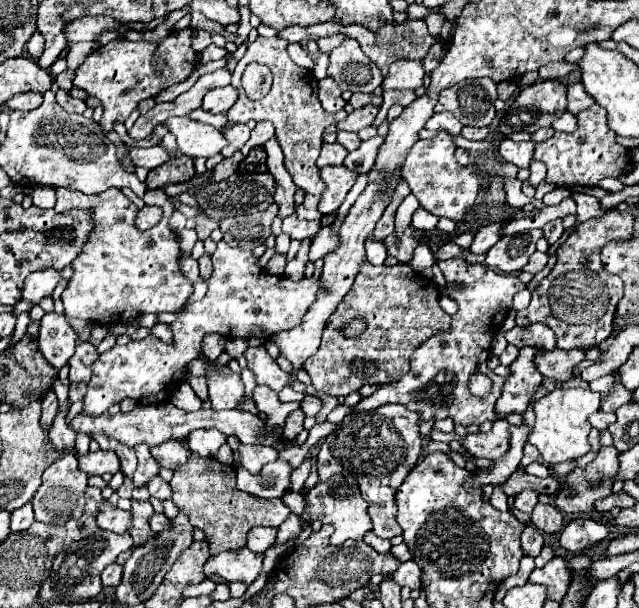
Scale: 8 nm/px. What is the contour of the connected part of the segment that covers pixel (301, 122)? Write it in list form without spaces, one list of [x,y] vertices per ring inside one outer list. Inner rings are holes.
[[[256,37],[254,43],[248,45],[246,55],[238,61],[234,72],[232,73],[231,85],[239,90],[238,101],[230,107],[228,111],[228,121],[230,123],[245,123],[250,119],[259,122],[260,119],[268,119],[274,123],[276,129],[276,139],[284,151],[284,165],[288,169],[288,173],[294,177],[294,183],[300,185],[306,191],[306,199],[302,205],[296,207],[296,215],[298,217],[308,217],[314,221],[322,219],[322,213],[318,211],[318,203],[322,199],[322,191],[326,189],[324,181],[320,179],[320,169],[316,165],[316,159],[320,155],[320,147],[322,147],[322,133],[326,127],[334,125],[336,121],[344,119],[344,111],[340,113],[326,113],[318,101],[316,95],[316,77],[312,71],[298,67],[288,51],[288,41],[274,37]],[[252,62],[268,65],[272,69],[274,75],[274,83],[272,83],[272,91],[260,99],[260,101],[250,101],[245,91],[242,89],[241,77],[247,67]],[[244,101],[246,101],[246,109],[244,109]]]

